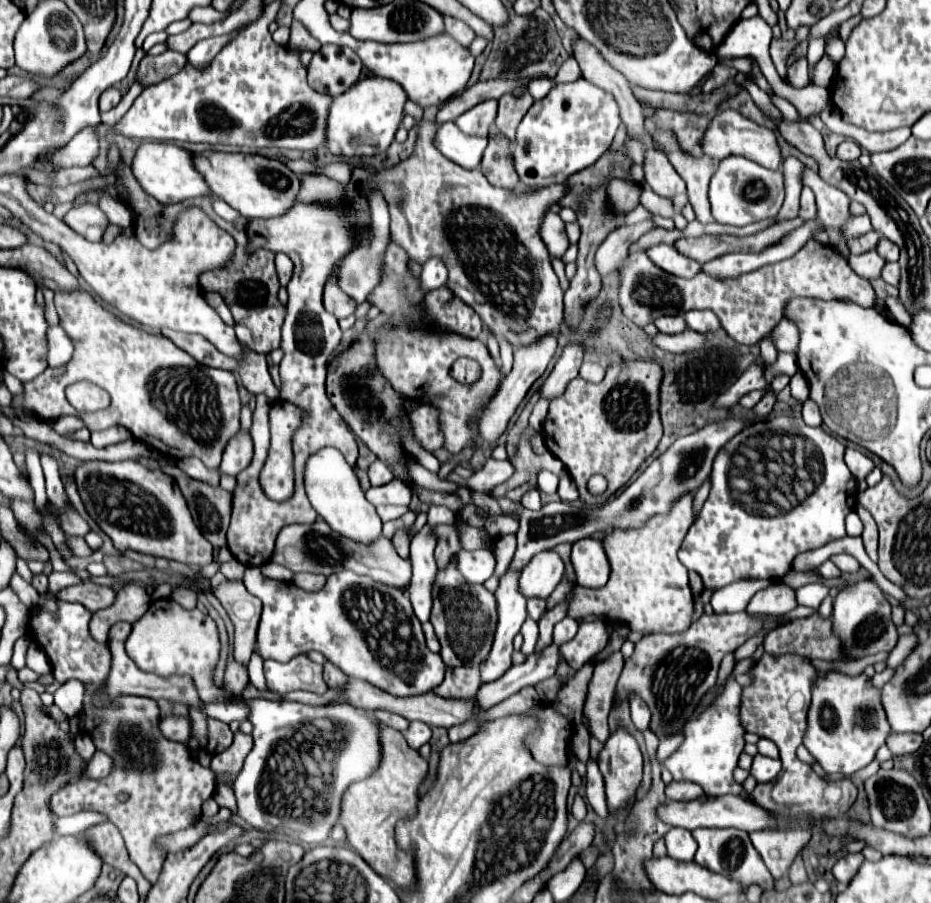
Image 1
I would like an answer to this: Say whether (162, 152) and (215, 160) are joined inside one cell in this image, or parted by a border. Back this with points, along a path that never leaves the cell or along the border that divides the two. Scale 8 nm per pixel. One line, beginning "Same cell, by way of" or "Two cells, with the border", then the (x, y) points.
Two cells, with the border (193, 154), (193, 164), (195, 165), (195, 168), (202, 174), (202, 179), (206, 182), (206, 185), (209, 185), (211, 194)

